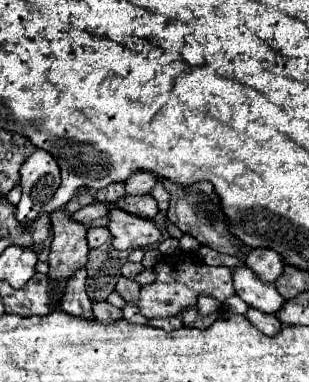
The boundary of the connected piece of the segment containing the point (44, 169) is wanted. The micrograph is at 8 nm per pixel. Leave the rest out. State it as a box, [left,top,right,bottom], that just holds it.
[16,149,60,221]

